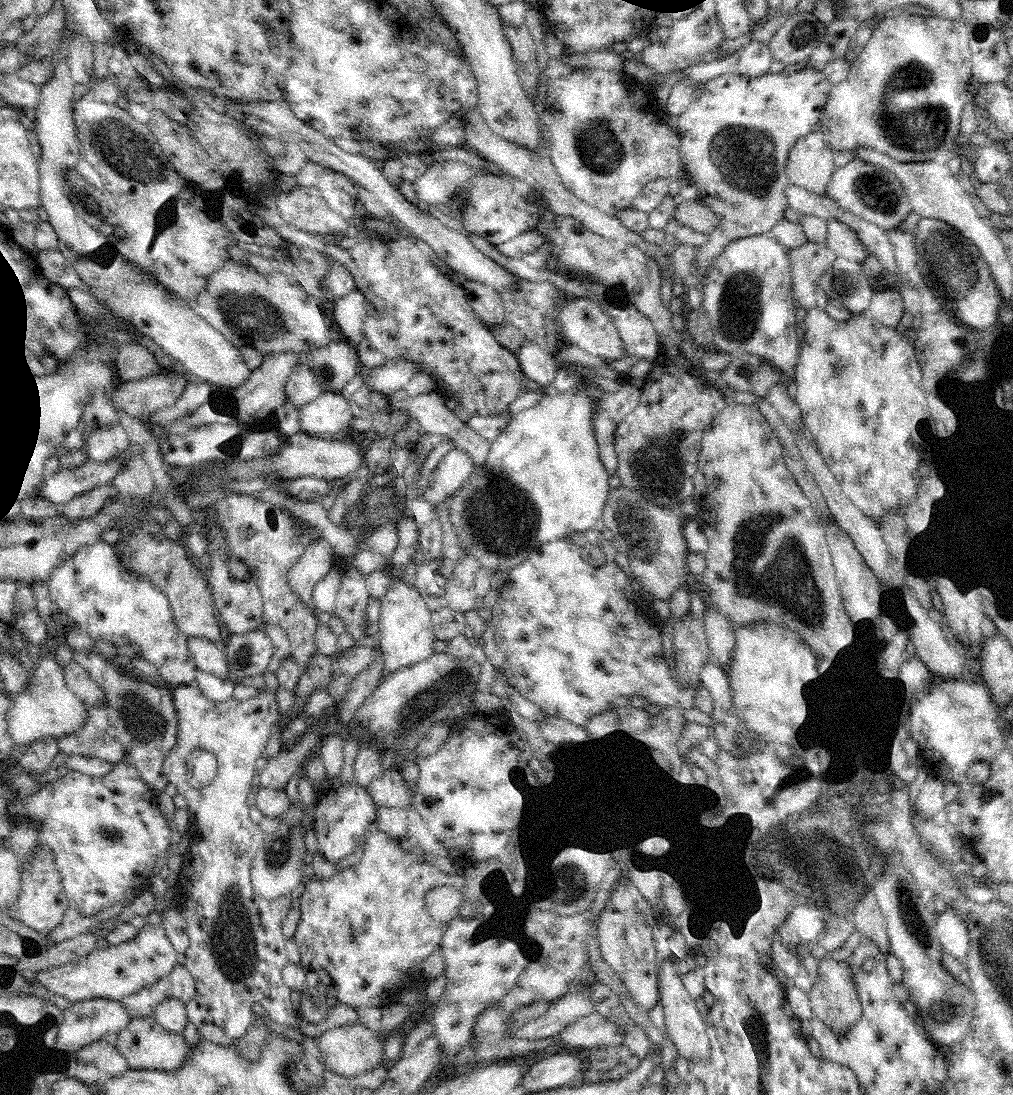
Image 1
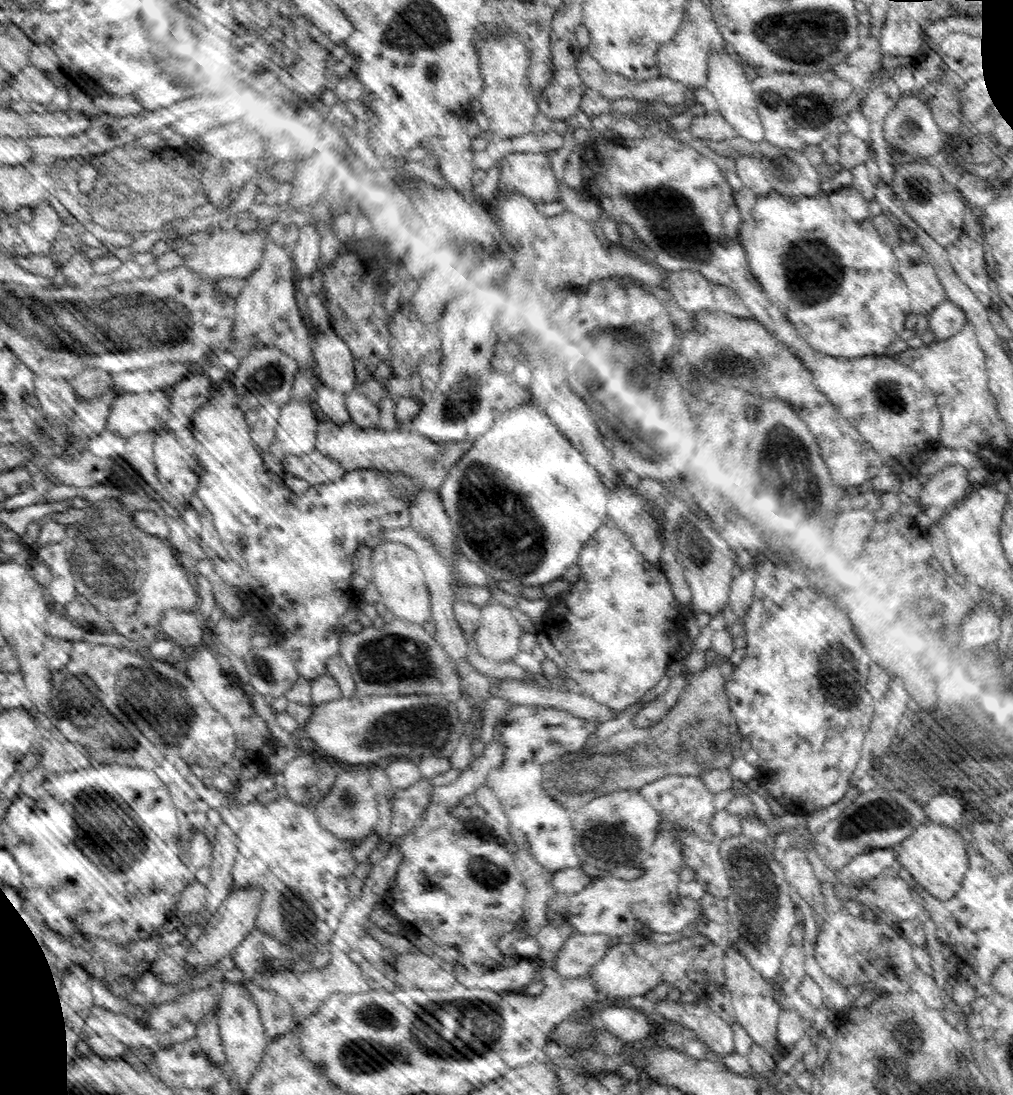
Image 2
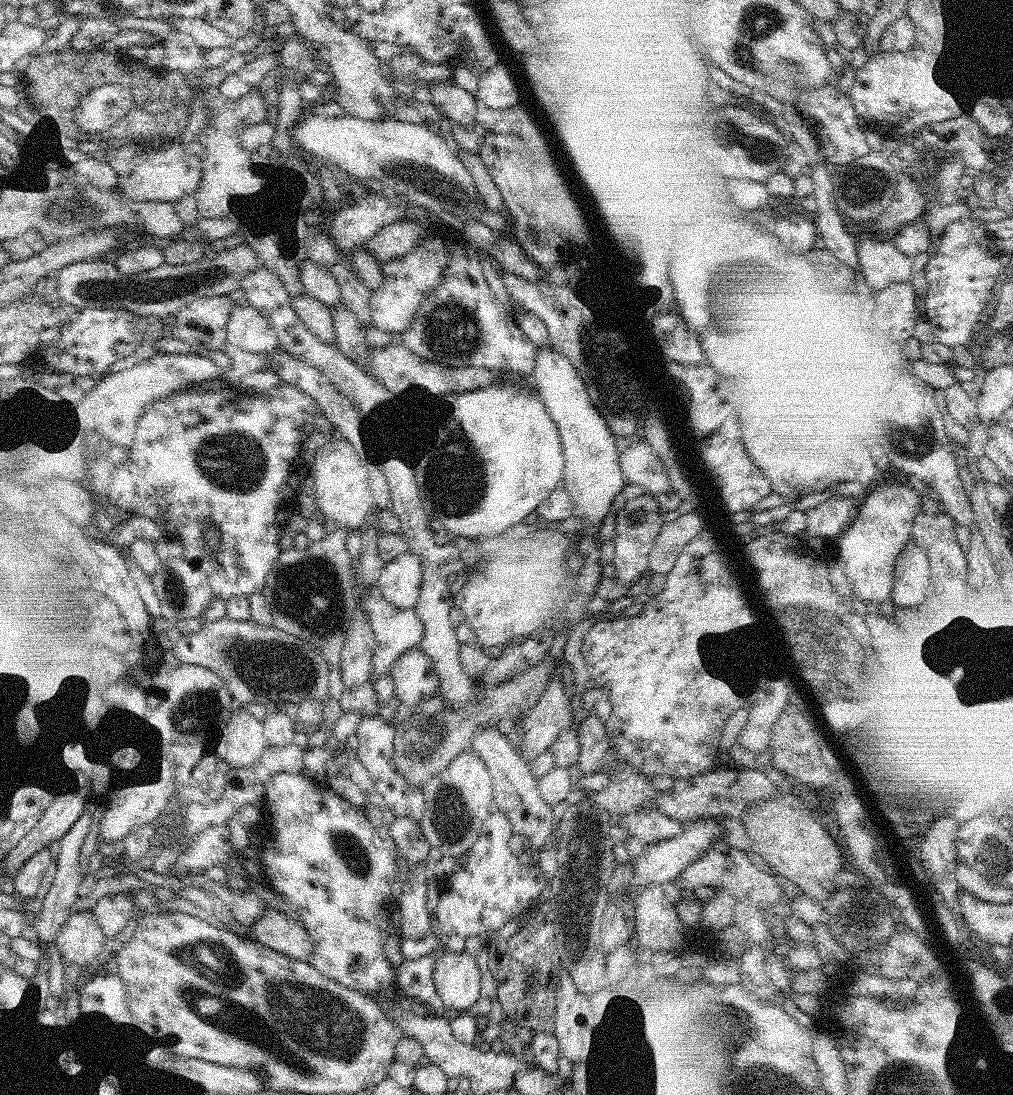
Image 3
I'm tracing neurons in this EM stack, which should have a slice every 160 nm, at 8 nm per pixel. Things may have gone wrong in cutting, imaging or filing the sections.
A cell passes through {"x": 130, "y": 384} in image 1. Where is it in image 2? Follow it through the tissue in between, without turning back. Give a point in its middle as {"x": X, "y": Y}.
{"x": 133, "y": 413}

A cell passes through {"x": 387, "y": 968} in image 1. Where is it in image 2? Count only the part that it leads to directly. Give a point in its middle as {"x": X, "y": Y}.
{"x": 461, "y": 889}

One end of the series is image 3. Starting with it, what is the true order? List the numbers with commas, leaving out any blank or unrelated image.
3, 2, 1

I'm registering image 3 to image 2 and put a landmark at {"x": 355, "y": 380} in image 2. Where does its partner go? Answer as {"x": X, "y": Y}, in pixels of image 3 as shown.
{"x": 325, "y": 286}

